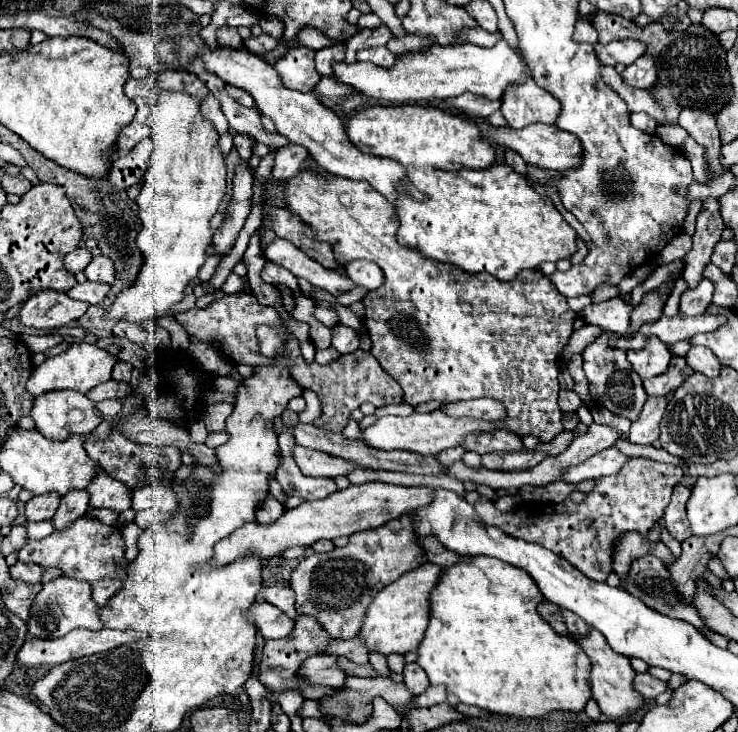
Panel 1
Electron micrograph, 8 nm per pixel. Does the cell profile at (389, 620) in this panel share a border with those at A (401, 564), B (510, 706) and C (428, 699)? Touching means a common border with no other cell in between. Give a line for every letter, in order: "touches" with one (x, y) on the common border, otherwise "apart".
A: touches (383, 588)
B: touches (430, 608)
C: apart

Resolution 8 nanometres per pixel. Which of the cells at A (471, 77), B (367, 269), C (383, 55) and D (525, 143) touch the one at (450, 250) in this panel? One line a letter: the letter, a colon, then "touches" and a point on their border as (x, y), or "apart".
A: touches (409, 103)
B: apart
C: apart
D: touches (490, 140)

